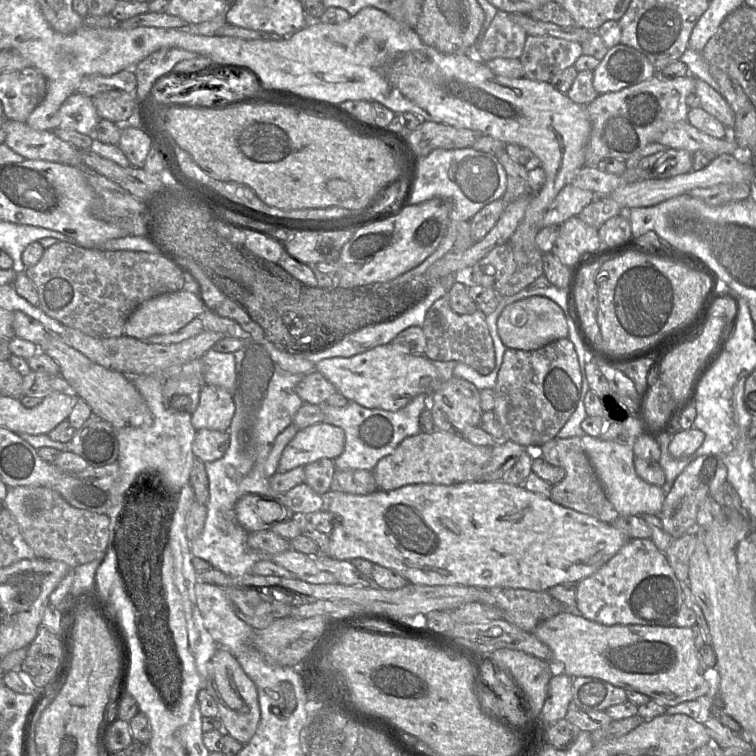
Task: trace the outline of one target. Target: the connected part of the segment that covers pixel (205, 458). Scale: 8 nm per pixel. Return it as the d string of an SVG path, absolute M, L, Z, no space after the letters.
M209 429L197 430L192 451L195 458L204 463L221 459L230 446L230 436L227 431Z

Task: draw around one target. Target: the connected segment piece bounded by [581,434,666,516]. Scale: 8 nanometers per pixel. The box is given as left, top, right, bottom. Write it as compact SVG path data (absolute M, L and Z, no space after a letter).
M587 434L581 437L581 444L594 468L606 497L620 516L643 514L656 514L660 516L666 493L662 487L649 484L636 474L633 464L635 455L631 444L605 441L599 437Z

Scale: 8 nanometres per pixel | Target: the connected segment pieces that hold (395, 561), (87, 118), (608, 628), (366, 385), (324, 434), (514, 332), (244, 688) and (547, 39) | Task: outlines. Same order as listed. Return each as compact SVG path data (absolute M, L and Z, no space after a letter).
M467 481L452 485L419 483L397 489L377 490L368 495L348 494L329 491L326 495L326 509L334 517L334 527L330 536L328 554L338 560L363 558L374 564L393 569L405 577L409 583L417 585L463 585L479 588L522 588L531 591L547 591L564 582L579 582L598 571L629 540L621 530L600 521L593 516L578 512L555 503L549 497L527 490L524 486L499 481Z
M75 92L59 109L59 127L72 129L85 135L92 135L100 121L92 97Z
M564 610L541 622L532 632L552 651L552 662L557 671L570 677L588 676L599 678L614 686L631 689L649 696L665 707L696 700L709 693L704 678L704 668L695 647L692 627L604 625L583 617L576 610Z
M392 344L377 346L352 357L332 357L316 364L324 375L350 402L366 408L398 411L420 394L433 394L443 385L438 370L425 355L411 355Z
M321 422L299 430L282 452L278 471L287 472L322 458L336 459L345 449L345 431Z
M530 296L507 305L497 319L497 331L506 348L536 350L555 340L568 337L568 327L561 307L544 296Z
M220 647L216 651L208 663L207 677L202 678L202 688L206 688L216 700L218 717L226 732L239 742L247 744L255 735L261 719L258 690L229 649Z
M528 35L520 61L524 77L549 82L557 73L574 66L575 61L582 54L579 42L549 35Z

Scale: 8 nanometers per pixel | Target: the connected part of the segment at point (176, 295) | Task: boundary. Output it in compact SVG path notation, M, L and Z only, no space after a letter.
M180 290L156 296L142 303L128 318L124 335L145 340L156 334L171 334L188 325L206 310L200 295Z

